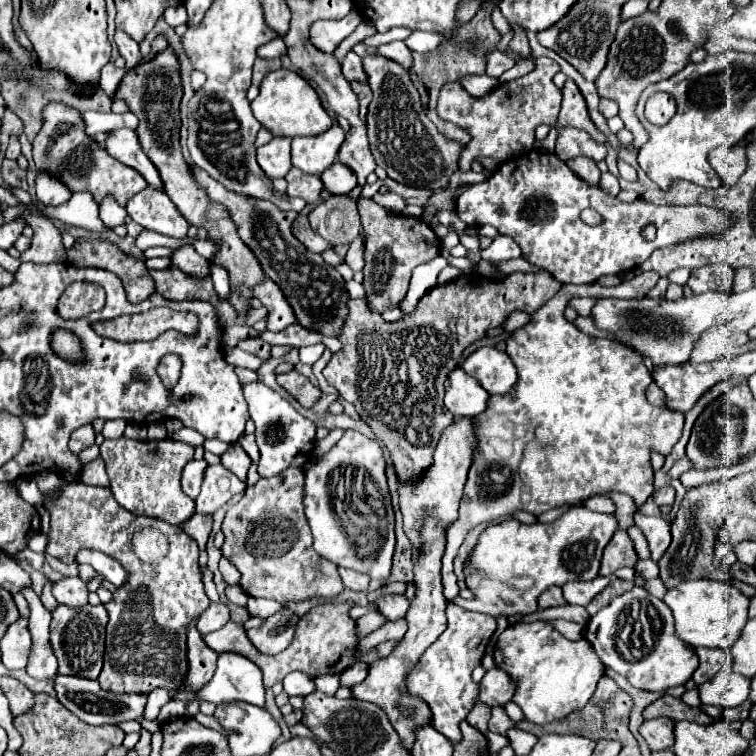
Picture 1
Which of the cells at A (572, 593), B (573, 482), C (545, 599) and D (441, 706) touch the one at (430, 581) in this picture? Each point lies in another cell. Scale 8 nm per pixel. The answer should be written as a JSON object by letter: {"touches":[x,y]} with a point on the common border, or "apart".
{"A":"apart","B":{"touches":[458,511]},"C":"apart","D":{"touches":[417,663]}}

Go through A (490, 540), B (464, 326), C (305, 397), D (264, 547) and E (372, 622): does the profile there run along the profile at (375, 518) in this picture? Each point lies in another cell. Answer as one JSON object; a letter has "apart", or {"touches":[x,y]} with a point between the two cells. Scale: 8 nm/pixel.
{"A":"apart","B":{"touches":[379,442]},"C":"apart","D":{"touches":[309,525]},"E":"apart"}

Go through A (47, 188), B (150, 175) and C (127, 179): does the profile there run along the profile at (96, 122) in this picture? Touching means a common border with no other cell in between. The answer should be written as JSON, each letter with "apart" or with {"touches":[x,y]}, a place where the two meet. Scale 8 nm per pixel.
{"A":"apart","B":{"touches":[121,127]},"C":{"touches":[84,126]}}

